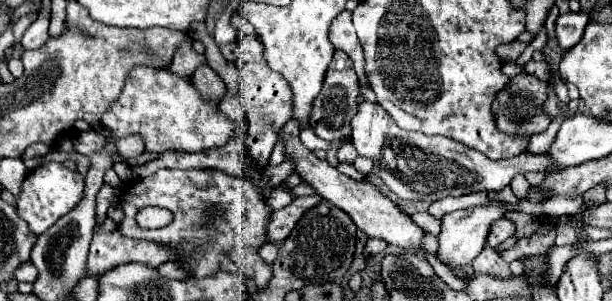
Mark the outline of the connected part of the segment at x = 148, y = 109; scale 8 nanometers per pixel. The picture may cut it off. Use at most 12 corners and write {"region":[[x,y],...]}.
{"region":[[134,67],[102,117],[146,151],[208,151],[234,123],[168,69]]}

